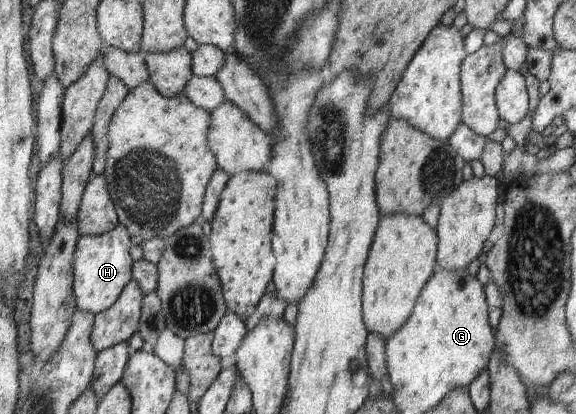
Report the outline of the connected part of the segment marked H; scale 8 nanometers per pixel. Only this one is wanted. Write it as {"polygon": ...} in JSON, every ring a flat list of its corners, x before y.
{"polygon":[[120,224,103,235,81,236,77,240,73,254,73,291,78,309,96,316,118,300,120,293,132,279,133,261,129,251,132,246,126,227]]}

